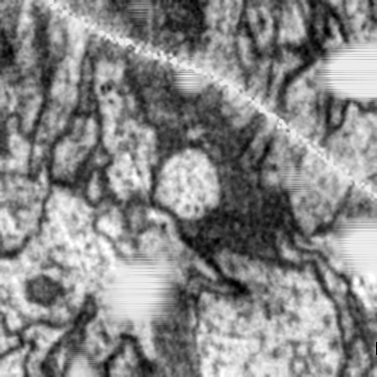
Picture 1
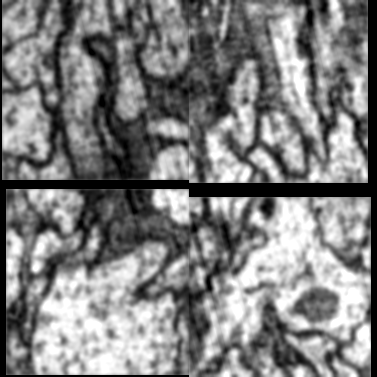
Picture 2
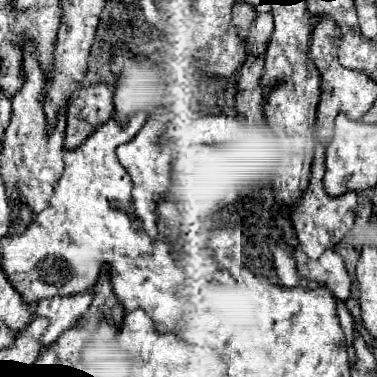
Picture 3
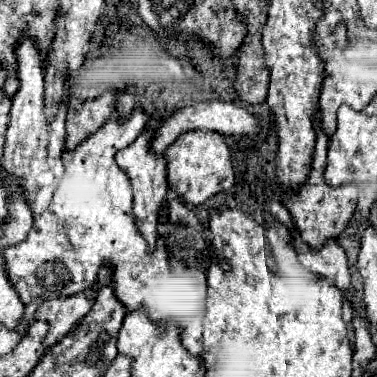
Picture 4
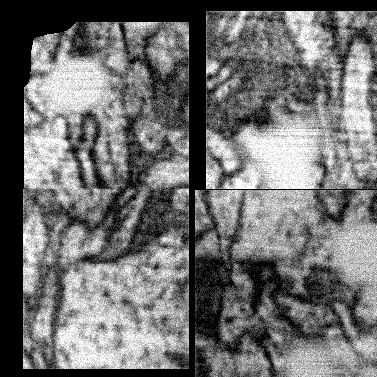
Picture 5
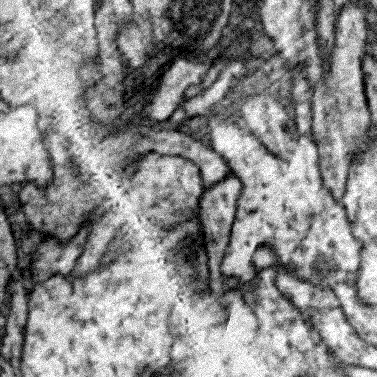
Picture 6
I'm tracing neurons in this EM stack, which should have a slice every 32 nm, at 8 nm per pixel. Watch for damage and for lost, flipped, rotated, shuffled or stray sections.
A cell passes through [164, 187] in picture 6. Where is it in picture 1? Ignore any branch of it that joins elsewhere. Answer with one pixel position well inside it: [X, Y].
[187, 184]

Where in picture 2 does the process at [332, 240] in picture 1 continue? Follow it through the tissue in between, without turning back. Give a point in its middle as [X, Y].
[49, 244]

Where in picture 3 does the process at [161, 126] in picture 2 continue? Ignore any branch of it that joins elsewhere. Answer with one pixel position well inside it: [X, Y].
[224, 130]

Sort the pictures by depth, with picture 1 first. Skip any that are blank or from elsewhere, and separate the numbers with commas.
1, 2, 3, 4, 5, 6

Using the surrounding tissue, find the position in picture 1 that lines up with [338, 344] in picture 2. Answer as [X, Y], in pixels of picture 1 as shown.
[23, 330]

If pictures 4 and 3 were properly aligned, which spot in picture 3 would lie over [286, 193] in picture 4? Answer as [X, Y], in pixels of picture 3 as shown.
[284, 199]

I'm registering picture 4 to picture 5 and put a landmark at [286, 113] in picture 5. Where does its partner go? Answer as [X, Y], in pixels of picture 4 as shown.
[100, 96]

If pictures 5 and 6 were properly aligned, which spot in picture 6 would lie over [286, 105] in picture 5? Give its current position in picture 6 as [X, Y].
[266, 115]

